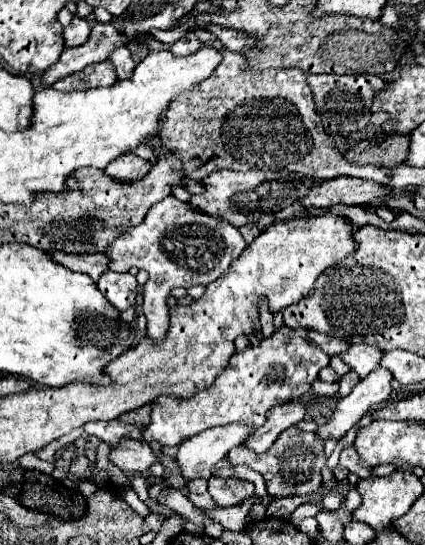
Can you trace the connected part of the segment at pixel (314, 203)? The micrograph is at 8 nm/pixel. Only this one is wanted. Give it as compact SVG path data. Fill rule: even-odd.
M335 177L329 181L313 183L309 193L301 197L303 207L329 209L331 205L365 205L377 203L387 197L387 189L375 181L359 177Z

